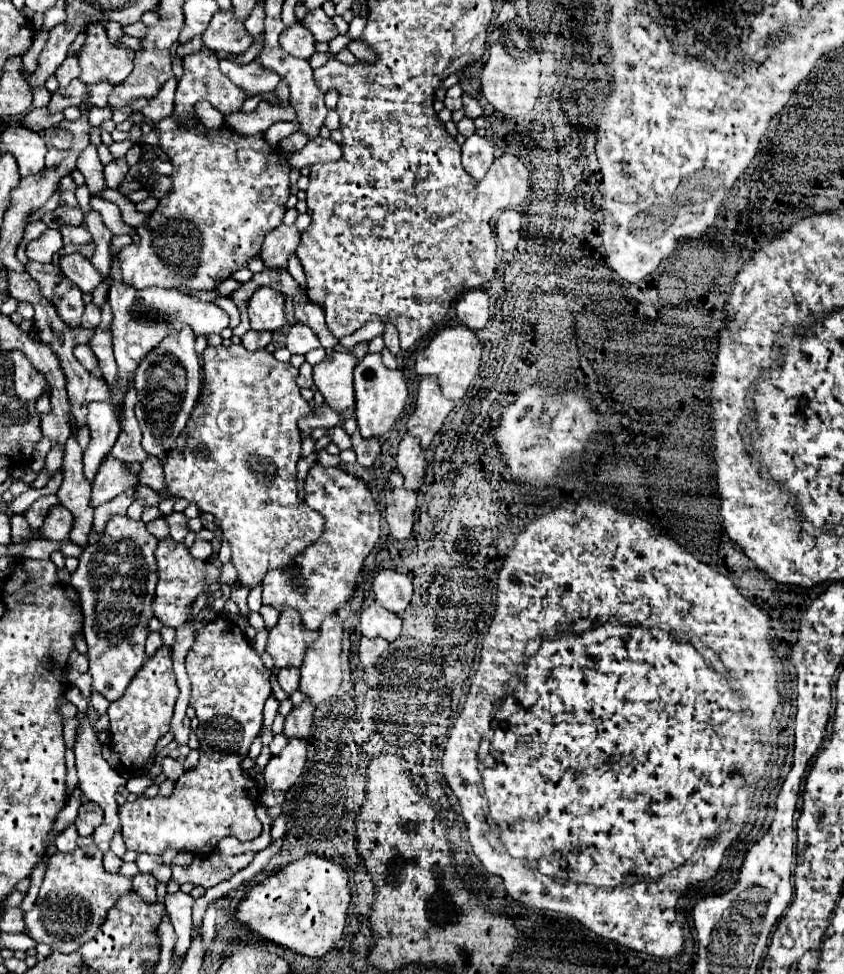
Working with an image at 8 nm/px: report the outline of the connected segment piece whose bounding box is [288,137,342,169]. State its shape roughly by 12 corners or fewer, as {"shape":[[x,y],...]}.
{"shape":[[314,137],[304,149],[288,155],[296,169],[342,157],[338,143]]}

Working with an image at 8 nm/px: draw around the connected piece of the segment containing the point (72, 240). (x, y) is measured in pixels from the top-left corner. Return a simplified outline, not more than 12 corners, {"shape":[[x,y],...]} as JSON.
{"shape":[[64,225],[60,229],[64,245],[92,243],[84,225]]}

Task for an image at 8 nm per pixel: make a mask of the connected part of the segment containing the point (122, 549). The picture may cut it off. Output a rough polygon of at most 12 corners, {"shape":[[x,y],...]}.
{"shape":[[112,517],[72,573],[92,689],[146,661],[156,537]]}

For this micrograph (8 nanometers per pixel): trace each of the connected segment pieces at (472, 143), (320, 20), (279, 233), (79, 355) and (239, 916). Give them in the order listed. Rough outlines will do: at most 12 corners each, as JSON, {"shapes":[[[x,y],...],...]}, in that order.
{"shapes":[[[472,135],[462,145],[462,167],[482,179],[494,161],[486,137]],[[322,9],[308,11],[302,25],[316,41],[332,41],[336,25]],[[280,225],[266,235],[262,261],[268,269],[286,269],[300,245],[294,225]],[[76,345],[74,357],[90,371],[98,373],[98,359],[90,345]],[[312,855],[250,887],[236,921],[324,957],[344,931],[350,877]]]}

